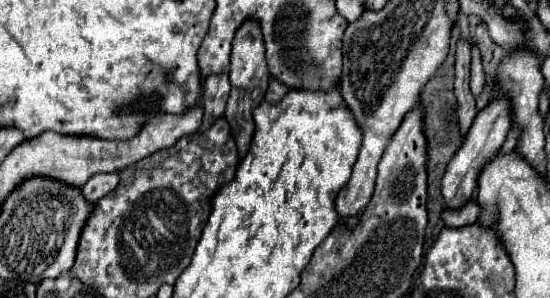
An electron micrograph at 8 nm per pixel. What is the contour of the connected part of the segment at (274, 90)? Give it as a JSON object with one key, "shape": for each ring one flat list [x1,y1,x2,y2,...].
{"shape":[[271,77,271,79,269,79,269,89,267,89,267,93,265,93,265,101,279,103,285,93,287,93,287,87,281,85,281,81,277,81,277,79]]}

